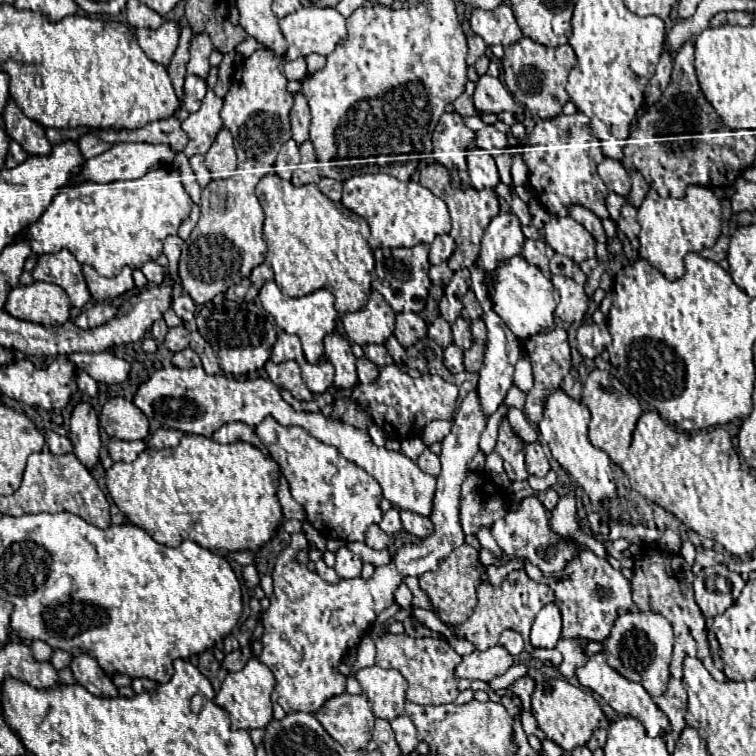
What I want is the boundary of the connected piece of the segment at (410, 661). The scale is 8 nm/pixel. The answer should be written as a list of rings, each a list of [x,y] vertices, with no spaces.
[[[386,633],[384,637],[376,639],[376,665],[378,667],[392,667],[398,669],[406,681],[408,691],[406,699],[418,705],[442,705],[442,703],[454,703],[460,691],[470,689],[468,679],[458,679],[454,675],[454,669],[460,665],[460,655],[446,642],[438,639],[429,639],[430,643],[416,643],[415,639],[402,633],[392,635]]]

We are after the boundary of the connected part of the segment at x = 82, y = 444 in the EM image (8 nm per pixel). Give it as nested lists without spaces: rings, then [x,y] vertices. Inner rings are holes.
[[[78,401],[70,419],[70,441],[74,443],[74,453],[78,459],[92,469],[98,465],[100,435],[98,435],[98,415],[88,401]]]

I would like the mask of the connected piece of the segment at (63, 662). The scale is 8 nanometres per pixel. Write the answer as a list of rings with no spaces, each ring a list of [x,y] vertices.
[[[58,647],[52,649],[52,659],[50,659],[50,663],[54,663],[54,669],[68,667],[68,665],[70,665],[70,659],[72,659],[72,655],[70,655],[68,651],[58,649]]]

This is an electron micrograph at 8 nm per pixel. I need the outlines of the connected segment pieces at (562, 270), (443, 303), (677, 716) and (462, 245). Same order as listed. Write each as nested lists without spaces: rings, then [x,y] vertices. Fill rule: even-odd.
[[[554,255],[552,259],[550,259],[550,271],[554,273],[554,275],[566,275],[566,277],[570,277],[570,279],[574,279],[576,283],[580,283],[580,285],[584,285],[586,283],[586,273],[580,269],[580,265],[576,263],[576,261],[572,261],[570,257],[566,257],[566,255]]]
[[[444,295],[444,297],[440,299],[440,315],[442,315],[448,323],[454,323],[456,317],[460,315],[460,311],[462,311],[462,303],[460,303],[458,297],[454,295]]]
[[[670,677],[666,693],[654,697],[653,701],[668,715],[674,733],[680,733],[680,731],[686,727],[686,723],[684,723],[684,713],[686,713],[688,695],[686,695],[686,687],[684,687],[682,681]]]
[[[430,163],[424,169],[420,169],[420,185],[424,185],[426,189],[436,191],[436,195],[448,205],[450,217],[452,217],[452,231],[450,237],[456,241],[456,249],[452,253],[452,257],[448,259],[448,265],[452,271],[458,269],[470,269],[474,267],[478,253],[480,253],[480,241],[484,235],[484,229],[488,227],[488,223],[498,215],[498,197],[494,193],[494,189],[482,189],[476,191],[470,185],[468,172],[458,170],[448,170],[442,167],[440,163]]]

